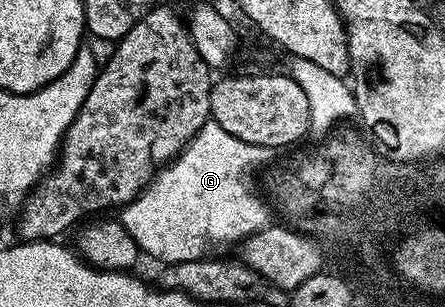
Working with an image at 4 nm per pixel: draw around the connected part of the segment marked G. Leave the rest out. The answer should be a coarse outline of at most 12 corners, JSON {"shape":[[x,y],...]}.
{"shape":[[207,121],[120,222],[162,265],[271,226],[271,148]]}

